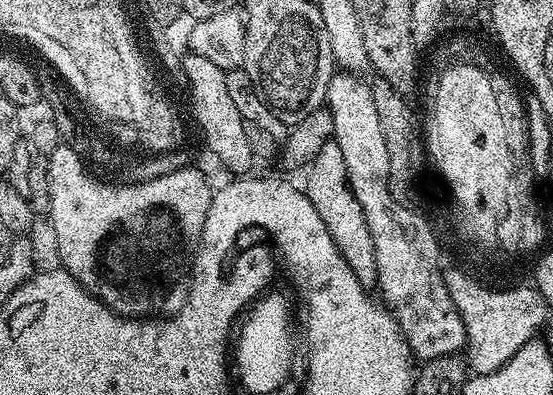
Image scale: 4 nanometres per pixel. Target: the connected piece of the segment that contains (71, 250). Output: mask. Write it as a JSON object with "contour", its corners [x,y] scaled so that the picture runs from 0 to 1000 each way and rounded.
{"contour":[[[112,365],[98,375],[83,408],[90,471],[90,527],[83,552],[94,559],[94,603],[101,610],[107,671],[154,719],[170,704],[174,618],[192,600],[190,582],[204,567],[230,565],[230,552],[260,542],[266,532],[306,532],[316,567],[333,567],[336,587],[354,608],[380,537],[387,471],[383,476],[374,446],[354,420],[311,425],[306,448],[269,461],[268,468],[204,476],[159,451],[145,428],[145,410],[137,410],[137,390],[130,390],[123,370]]]}

